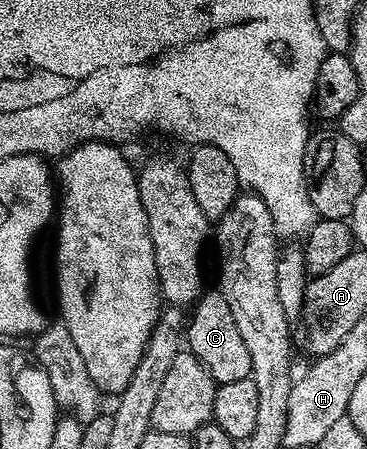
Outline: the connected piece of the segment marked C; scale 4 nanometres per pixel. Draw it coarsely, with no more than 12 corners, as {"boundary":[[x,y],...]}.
{"boundary":[[218,291],[186,321],[187,352],[217,386],[251,377],[250,351]]}

